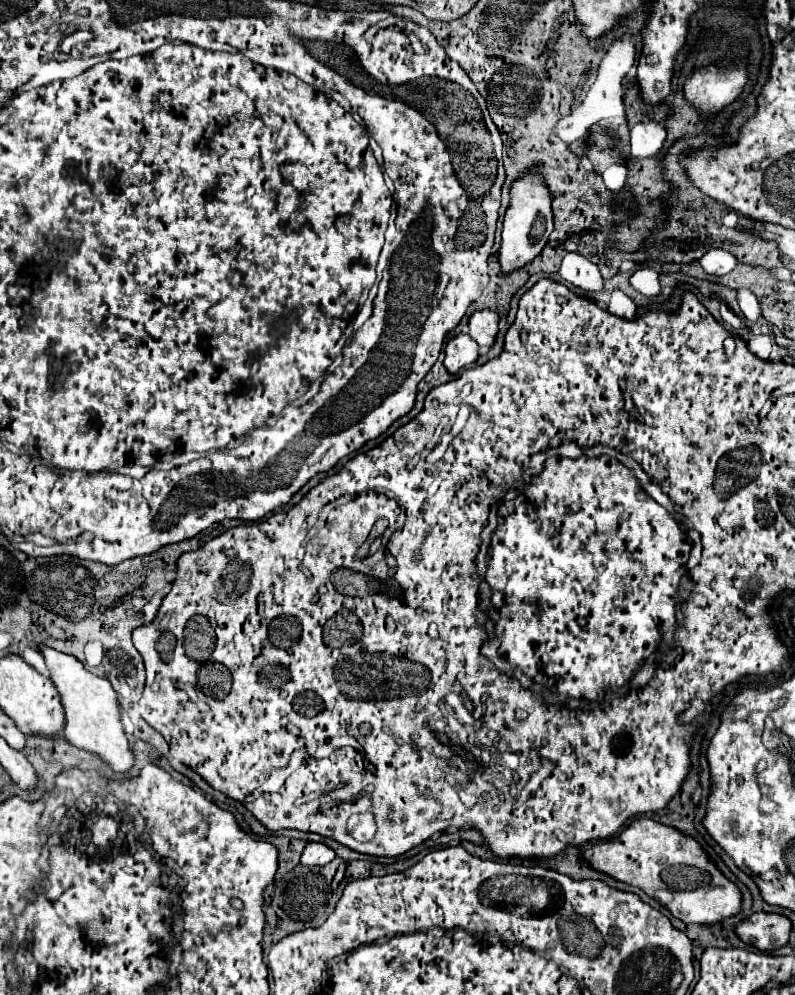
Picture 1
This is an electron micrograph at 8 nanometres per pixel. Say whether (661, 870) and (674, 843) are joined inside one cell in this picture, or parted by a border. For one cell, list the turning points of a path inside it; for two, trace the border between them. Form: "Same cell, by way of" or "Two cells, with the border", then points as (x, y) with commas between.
Same cell, by way of (663, 860)

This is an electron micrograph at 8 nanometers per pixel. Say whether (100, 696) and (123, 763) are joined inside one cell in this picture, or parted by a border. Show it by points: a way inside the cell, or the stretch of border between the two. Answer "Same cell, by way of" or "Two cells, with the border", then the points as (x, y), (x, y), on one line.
Same cell, by way of (109, 730)

